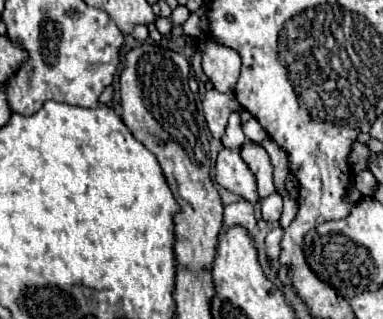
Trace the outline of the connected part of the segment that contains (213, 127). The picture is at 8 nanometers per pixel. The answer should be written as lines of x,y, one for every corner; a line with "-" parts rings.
208,90
202,104
204,104
204,114
206,114
206,124
212,132
212,136
218,140
224,136
230,112
232,110
242,112
242,106
238,104
234,94
222,94
218,90

